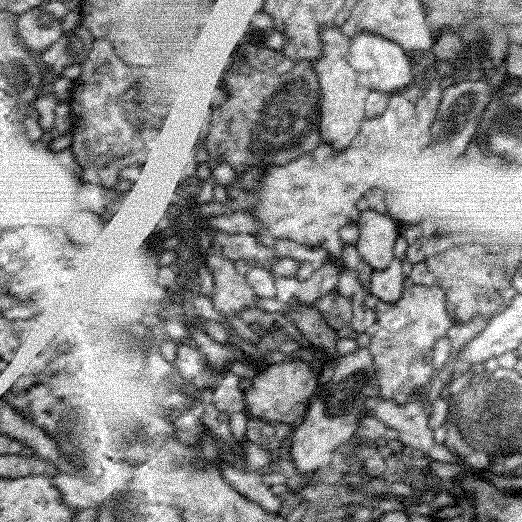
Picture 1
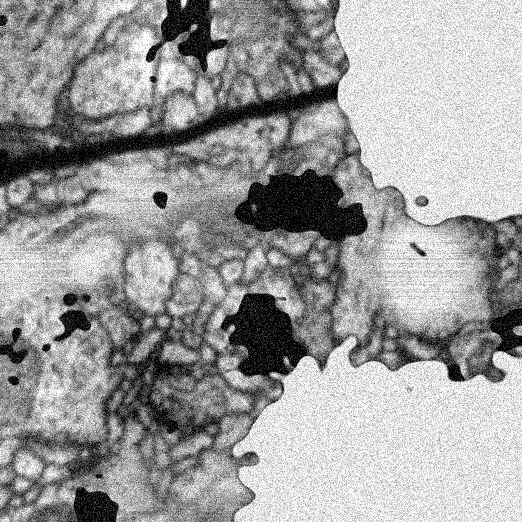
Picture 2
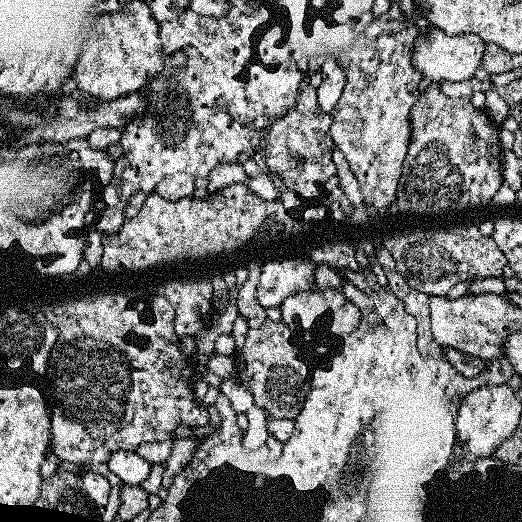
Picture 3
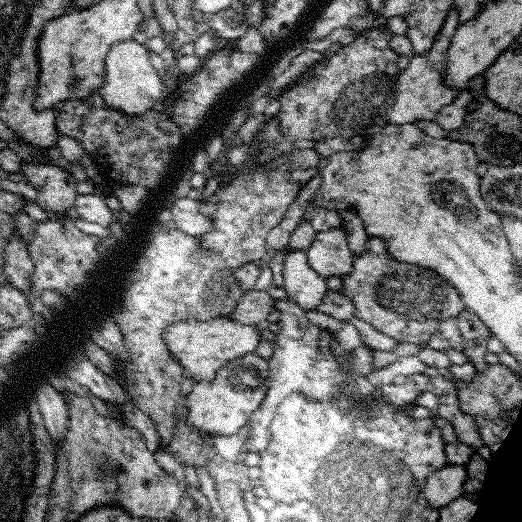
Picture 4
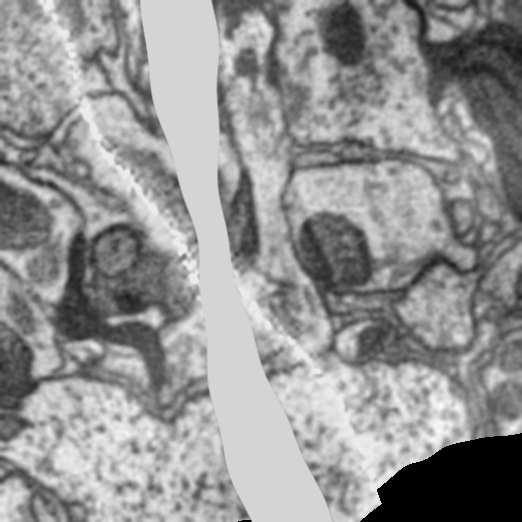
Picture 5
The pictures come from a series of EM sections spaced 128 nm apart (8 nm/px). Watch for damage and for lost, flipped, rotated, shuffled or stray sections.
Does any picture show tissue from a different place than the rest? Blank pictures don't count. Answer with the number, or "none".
5

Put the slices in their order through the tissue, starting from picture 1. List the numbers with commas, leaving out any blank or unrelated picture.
1, 4, 3, 2

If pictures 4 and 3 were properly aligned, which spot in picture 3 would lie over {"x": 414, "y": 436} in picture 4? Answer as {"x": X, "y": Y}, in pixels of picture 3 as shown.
{"x": 149, "y": 419}

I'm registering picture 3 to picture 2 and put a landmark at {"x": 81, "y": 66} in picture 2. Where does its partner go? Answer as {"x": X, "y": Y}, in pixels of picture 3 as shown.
{"x": 81, "y": 65}

